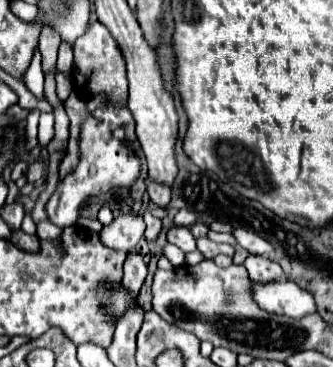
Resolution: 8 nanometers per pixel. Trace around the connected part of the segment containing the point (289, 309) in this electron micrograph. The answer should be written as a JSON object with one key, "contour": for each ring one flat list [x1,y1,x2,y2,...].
{"contour":[[282,279,282,281,266,283,266,285,254,283,252,291,254,291,256,303,268,313,296,317,296,319,316,313,314,297,292,281]]}

